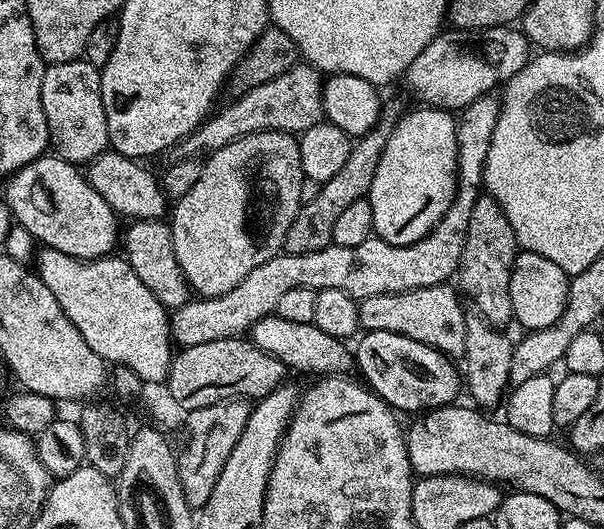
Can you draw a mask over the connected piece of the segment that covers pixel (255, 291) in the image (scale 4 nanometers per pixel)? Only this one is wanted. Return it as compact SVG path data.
M493 96L475 100L460 111L457 118L457 191L451 200L451 208L447 208L439 225L427 232L423 240L415 240L415 244L396 246L371 236L363 240L363 244L354 246L331 244L319 252L279 253L271 260L259 264L259 268L254 268L251 276L239 280L239 284L231 288L231 292L223 292L223 296L214 298L194 297L172 311L169 320L172 341L178 347L184 348L208 344L211 340L240 338L246 332L252 331L256 322L274 313L279 300L291 288L338 290L360 300L367 296L446 285L456 275L457 266L463 256L471 208L475 208L475 200L485 184L487 152L491 148L491 136L495 136L495 124L499 120L500 111L500 101Z

